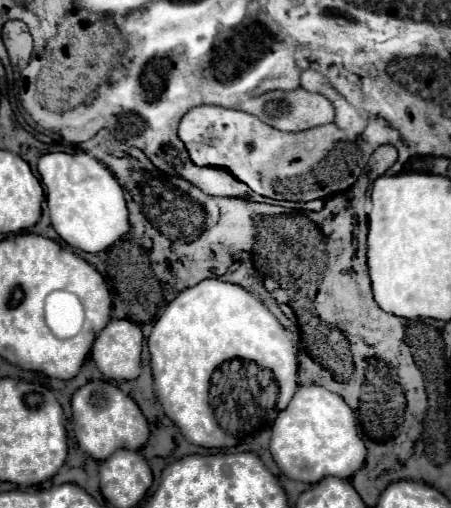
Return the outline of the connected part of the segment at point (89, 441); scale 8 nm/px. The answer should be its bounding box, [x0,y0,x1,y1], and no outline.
[71,380,149,460]

